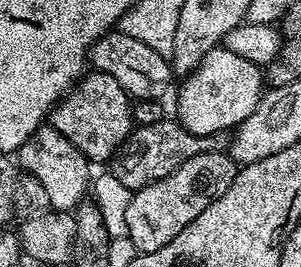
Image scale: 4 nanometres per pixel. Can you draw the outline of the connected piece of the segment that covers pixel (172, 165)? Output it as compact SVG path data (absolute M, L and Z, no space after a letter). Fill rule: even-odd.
M175 119L156 120L153 124L144 124L133 127L132 133L124 140L124 145L117 150L110 161L110 172L114 178L118 178L123 186L134 193L140 188L150 186L166 174L174 174L182 162L194 158L198 154L207 152L222 152L230 143L229 137L224 134L215 136L199 136L190 134L190 130L183 128Z

